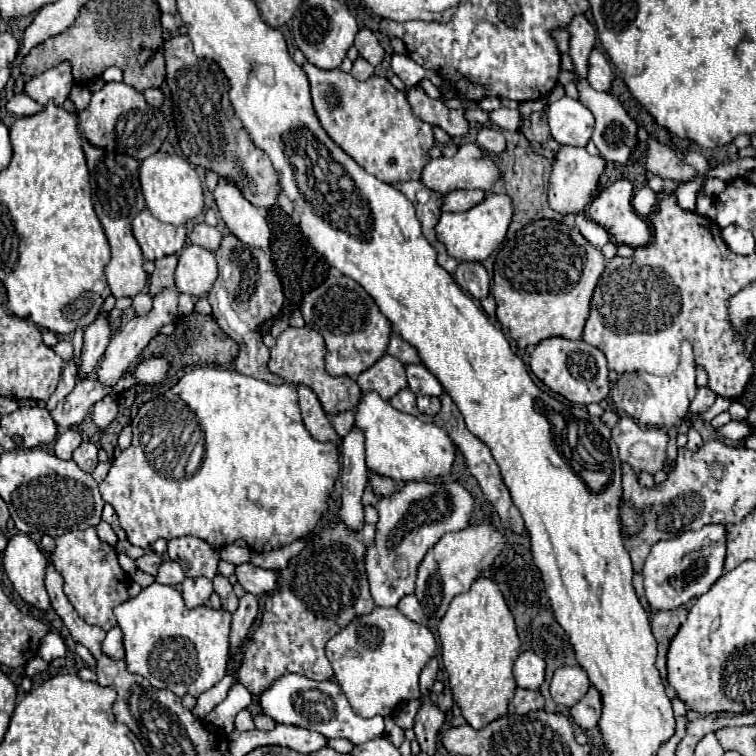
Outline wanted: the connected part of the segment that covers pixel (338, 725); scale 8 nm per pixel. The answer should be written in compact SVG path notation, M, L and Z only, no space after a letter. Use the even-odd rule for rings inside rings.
M285 673L283 677L275 679L271 687L267 687L257 697L257 703L261 707L261 713L265 717L271 717L275 723L311 729L311 731L325 735L327 739L345 737L353 745L359 745L359 743L365 743L369 739L383 735L383 717L375 715L371 719L365 719L353 713L347 697L343 695L343 691L333 679L315 681L315 679L297 675L297 673Z

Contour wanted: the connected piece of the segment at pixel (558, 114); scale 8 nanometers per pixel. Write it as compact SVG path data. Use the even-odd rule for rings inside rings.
M563 97L547 107L551 135L559 145L585 147L593 131L593 113L577 99Z

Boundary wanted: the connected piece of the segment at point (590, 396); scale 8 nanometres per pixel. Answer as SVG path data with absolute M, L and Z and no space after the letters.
M549 337L535 345L529 361L531 371L555 393L563 395L575 405L589 405L599 403L609 393L609 379L607 379L607 359L601 349L587 345L583 339L571 341L565 337Z

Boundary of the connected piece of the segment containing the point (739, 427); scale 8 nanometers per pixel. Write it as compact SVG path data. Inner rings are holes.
M730 421L715 430L719 437L734 443L748 438L753 434L753 429L745 421Z

